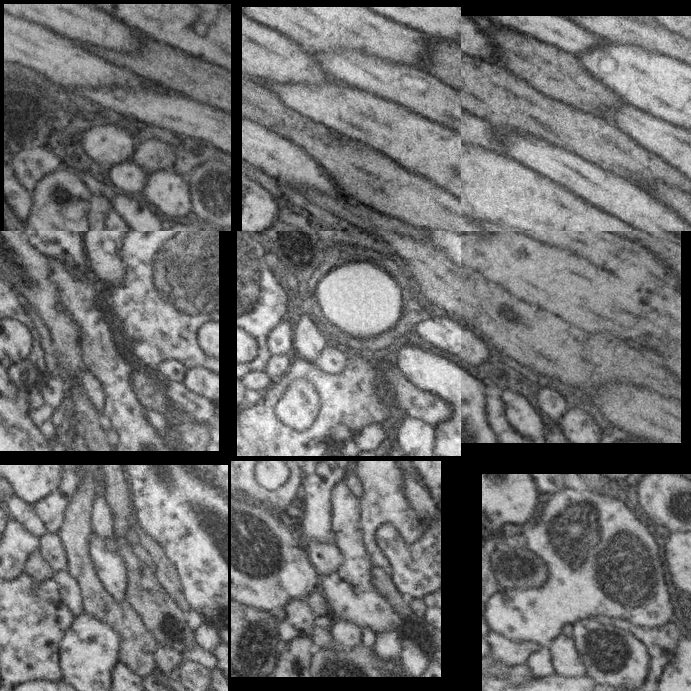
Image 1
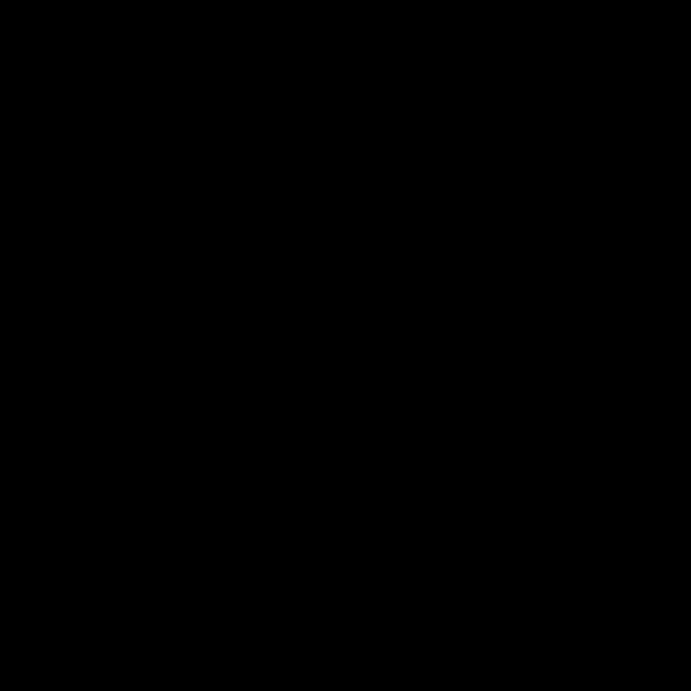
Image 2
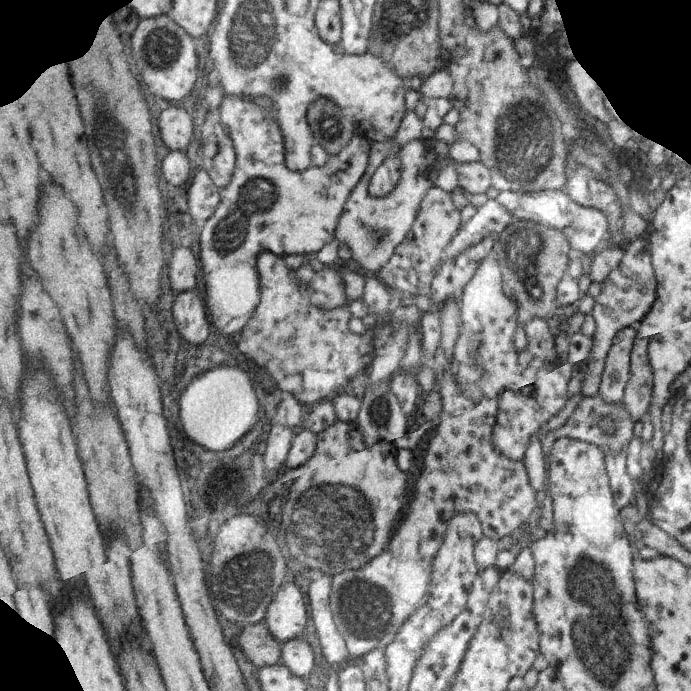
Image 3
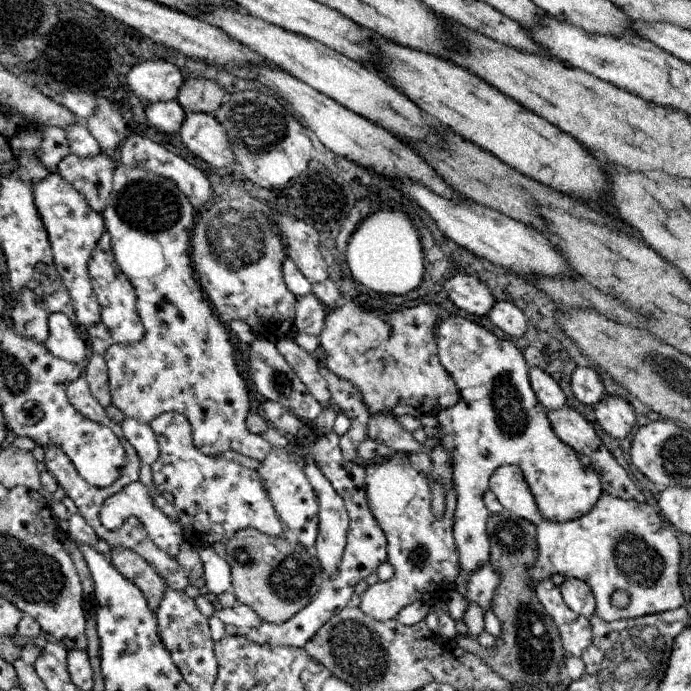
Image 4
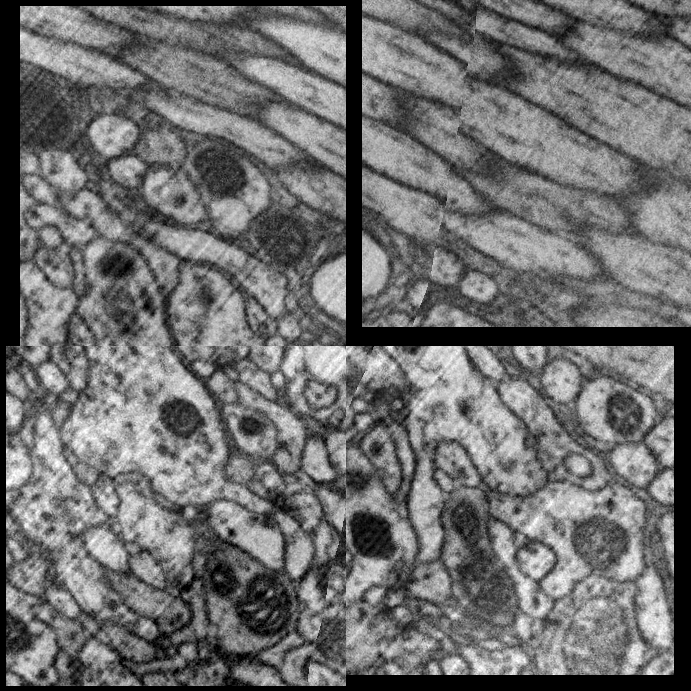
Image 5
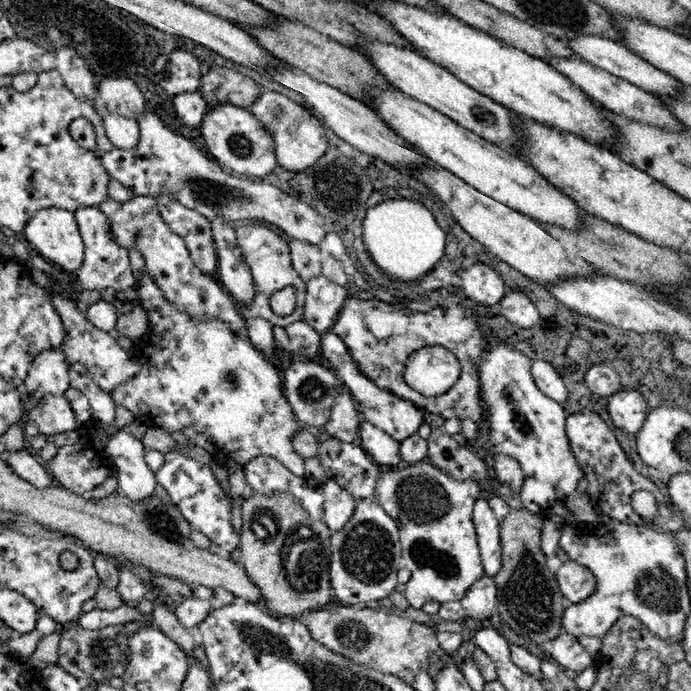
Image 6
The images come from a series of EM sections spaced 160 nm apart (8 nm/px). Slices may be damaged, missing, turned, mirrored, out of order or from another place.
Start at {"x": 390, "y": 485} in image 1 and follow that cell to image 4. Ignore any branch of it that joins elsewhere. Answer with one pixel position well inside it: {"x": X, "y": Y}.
{"x": 426, "y": 561}

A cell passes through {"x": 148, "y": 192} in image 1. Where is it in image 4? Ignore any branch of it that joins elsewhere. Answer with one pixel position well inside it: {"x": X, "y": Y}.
{"x": 206, "y": 137}

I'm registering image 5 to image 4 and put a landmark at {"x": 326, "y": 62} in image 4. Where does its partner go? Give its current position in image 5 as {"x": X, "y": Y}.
{"x": 277, "y": 112}

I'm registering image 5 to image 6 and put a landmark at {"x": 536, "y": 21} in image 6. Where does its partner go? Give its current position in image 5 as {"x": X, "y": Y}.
{"x": 501, "y": 2}

